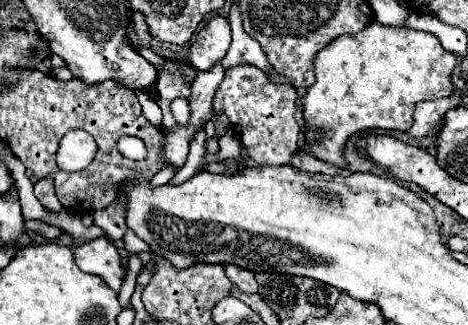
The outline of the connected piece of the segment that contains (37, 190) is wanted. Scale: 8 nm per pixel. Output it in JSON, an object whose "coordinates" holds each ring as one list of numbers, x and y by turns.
{"coordinates":[[42,178,34,184,34,194,36,198,42,202,42,206,48,210,48,212,60,212,62,210,62,204,56,200,56,194,54,194,54,186,52,186,52,180,48,178]]}

